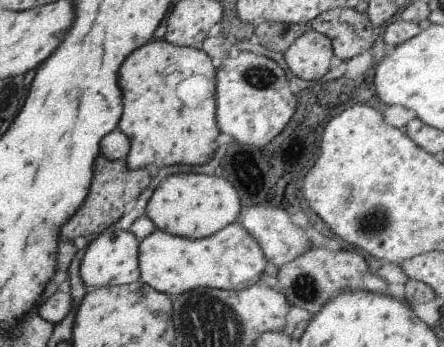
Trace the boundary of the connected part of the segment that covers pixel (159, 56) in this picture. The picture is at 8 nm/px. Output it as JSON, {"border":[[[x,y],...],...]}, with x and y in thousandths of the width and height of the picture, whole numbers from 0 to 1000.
{"border":[[[369,112],[336,121],[309,138],[291,167],[273,184],[268,202],[268,254],[277,271],[277,329],[264,357],[268,380],[277,380],[291,403],[286,438],[286,484],[291,490],[324,487],[331,473],[345,478],[385,478],[385,473],[462,473],[484,444],[484,398],[489,375],[486,326],[486,196],[484,182],[450,141],[401,135]]]}

